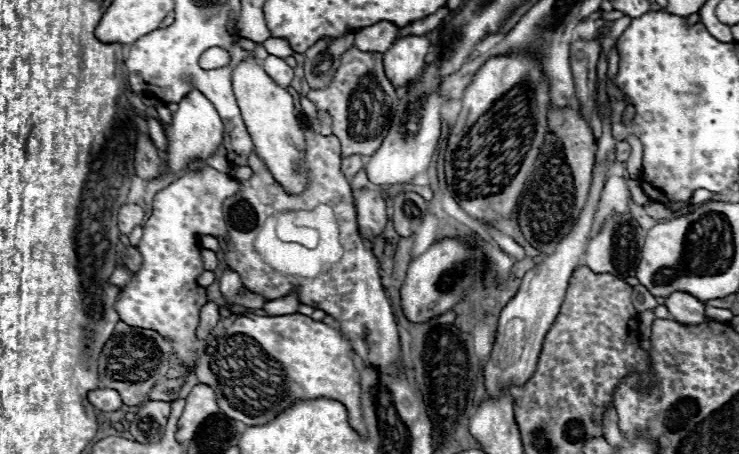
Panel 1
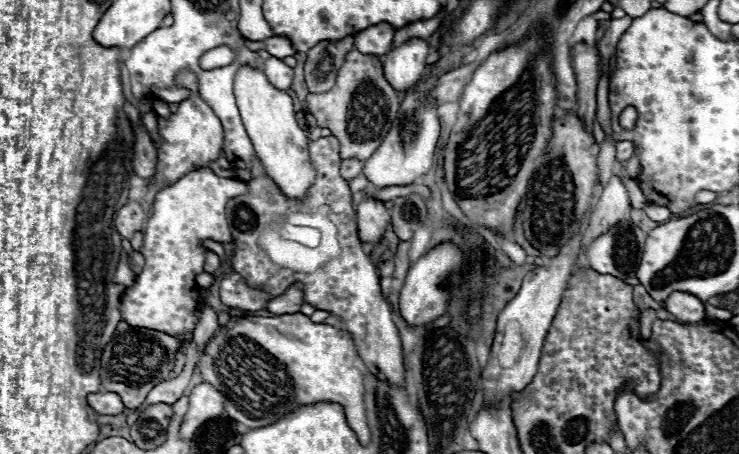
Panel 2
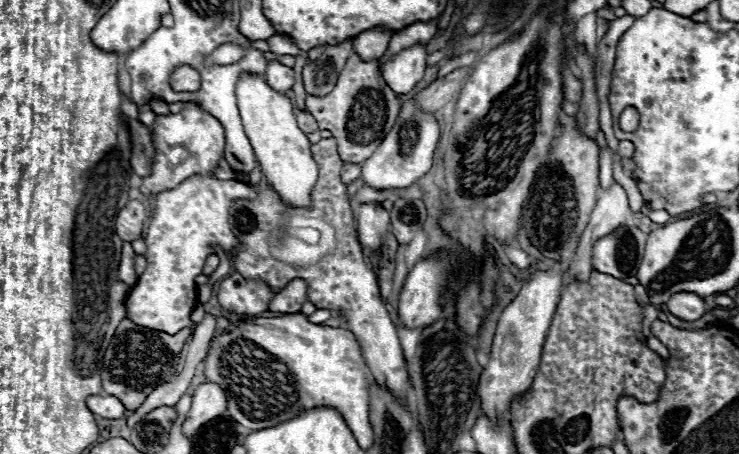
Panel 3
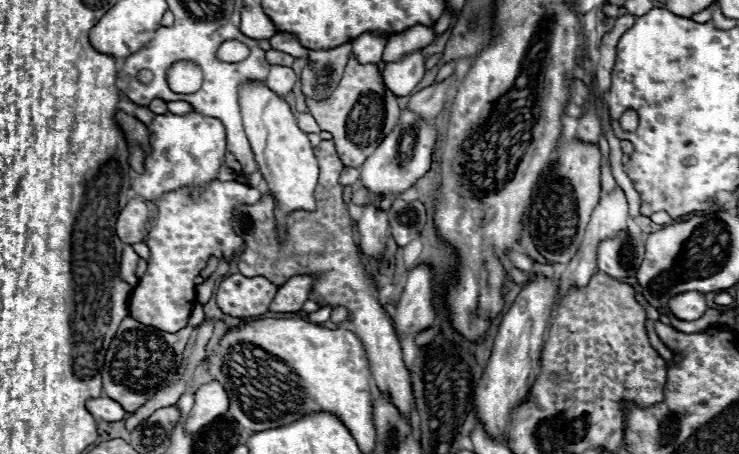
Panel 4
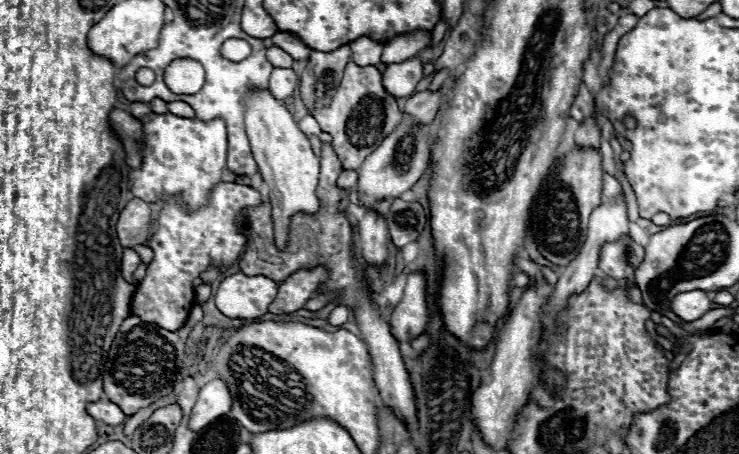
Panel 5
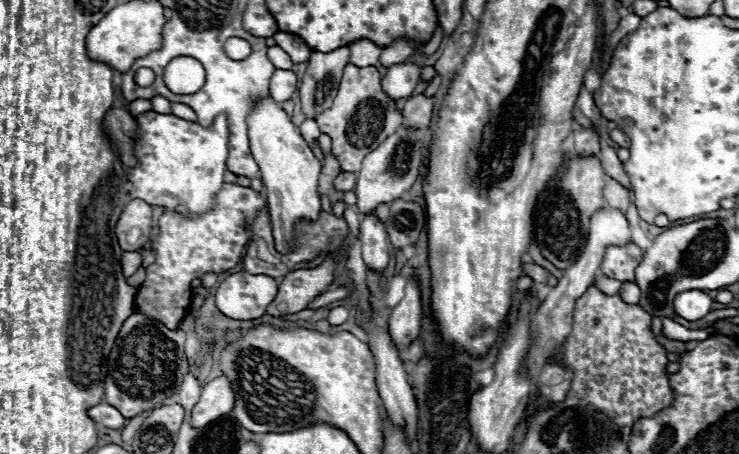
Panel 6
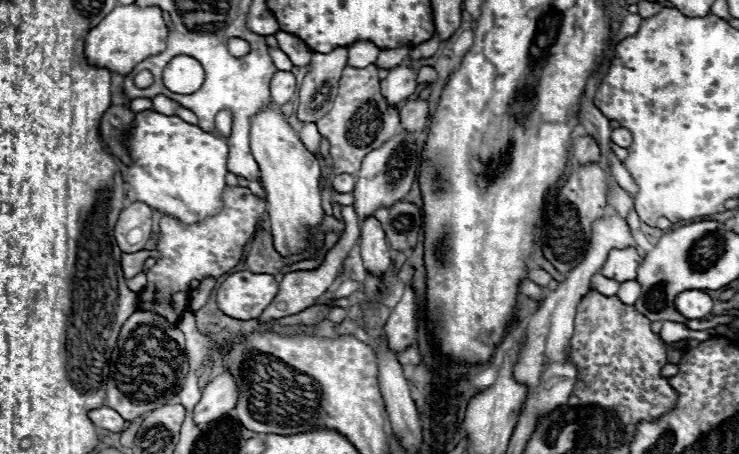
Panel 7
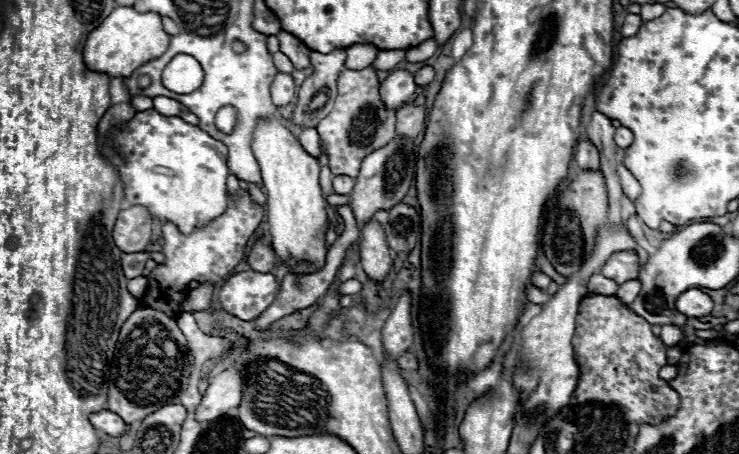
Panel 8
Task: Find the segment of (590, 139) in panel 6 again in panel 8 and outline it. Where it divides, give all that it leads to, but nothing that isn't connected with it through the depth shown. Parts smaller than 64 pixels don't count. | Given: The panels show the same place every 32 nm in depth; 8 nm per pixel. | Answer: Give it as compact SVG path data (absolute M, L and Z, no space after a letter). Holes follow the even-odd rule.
M580 140L574 148L574 160L580 170L600 170L598 150L590 140Z

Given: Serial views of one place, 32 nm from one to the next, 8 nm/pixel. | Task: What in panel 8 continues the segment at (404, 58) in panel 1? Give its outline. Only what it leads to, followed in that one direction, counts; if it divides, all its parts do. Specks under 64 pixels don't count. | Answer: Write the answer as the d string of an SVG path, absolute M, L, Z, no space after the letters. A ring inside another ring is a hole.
M396 70L390 72L388 78L380 84L380 98L384 100L384 106L388 110L398 110L408 100L412 100L414 90L416 90L414 74L406 70Z

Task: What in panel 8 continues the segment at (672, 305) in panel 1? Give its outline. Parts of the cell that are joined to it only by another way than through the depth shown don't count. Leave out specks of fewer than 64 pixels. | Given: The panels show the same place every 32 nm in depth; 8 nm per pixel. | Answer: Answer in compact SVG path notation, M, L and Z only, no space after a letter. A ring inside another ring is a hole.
M690 288L678 296L676 308L686 316L708 316L712 312L712 298L698 288Z

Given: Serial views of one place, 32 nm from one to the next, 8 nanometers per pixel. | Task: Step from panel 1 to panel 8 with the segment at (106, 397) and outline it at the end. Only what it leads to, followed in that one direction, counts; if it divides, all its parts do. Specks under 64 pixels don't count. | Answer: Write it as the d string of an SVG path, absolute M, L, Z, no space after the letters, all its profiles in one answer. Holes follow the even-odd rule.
M110 410L90 414L90 424L96 430L100 430L100 432L104 432L108 436L116 436L116 438L120 438L128 430L128 424L120 416L116 416L114 412L110 412Z

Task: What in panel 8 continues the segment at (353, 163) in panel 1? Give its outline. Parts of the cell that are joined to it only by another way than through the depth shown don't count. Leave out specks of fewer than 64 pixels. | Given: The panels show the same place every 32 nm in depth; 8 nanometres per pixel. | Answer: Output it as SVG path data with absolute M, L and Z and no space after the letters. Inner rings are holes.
M336 176L334 184L332 184L334 194L342 194L342 196L350 194L352 186L354 186L354 178L350 178L350 176Z

